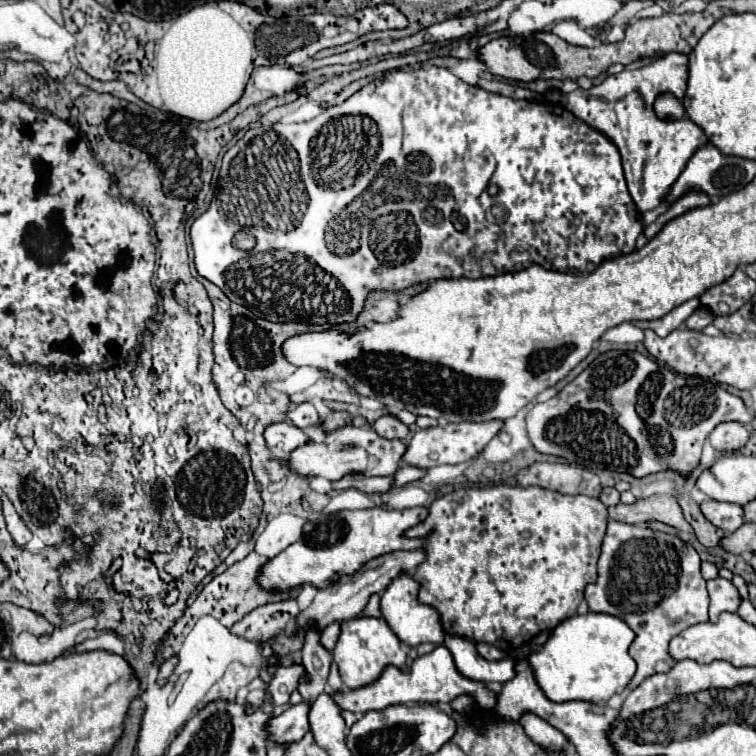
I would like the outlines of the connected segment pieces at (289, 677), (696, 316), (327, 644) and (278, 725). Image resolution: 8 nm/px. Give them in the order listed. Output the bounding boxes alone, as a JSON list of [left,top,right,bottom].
[[266,656,306,706],[686,306,714,330],[322,622,340,650],[266,702,310,746]]

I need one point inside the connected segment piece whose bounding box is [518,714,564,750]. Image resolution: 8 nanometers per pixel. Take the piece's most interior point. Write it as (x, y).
(539, 730)

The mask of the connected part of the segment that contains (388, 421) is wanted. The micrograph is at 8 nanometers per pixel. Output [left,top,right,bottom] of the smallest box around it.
[372,416,410,440]

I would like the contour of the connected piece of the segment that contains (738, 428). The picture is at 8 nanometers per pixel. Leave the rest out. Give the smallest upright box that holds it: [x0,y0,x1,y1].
[710,422,750,452]

